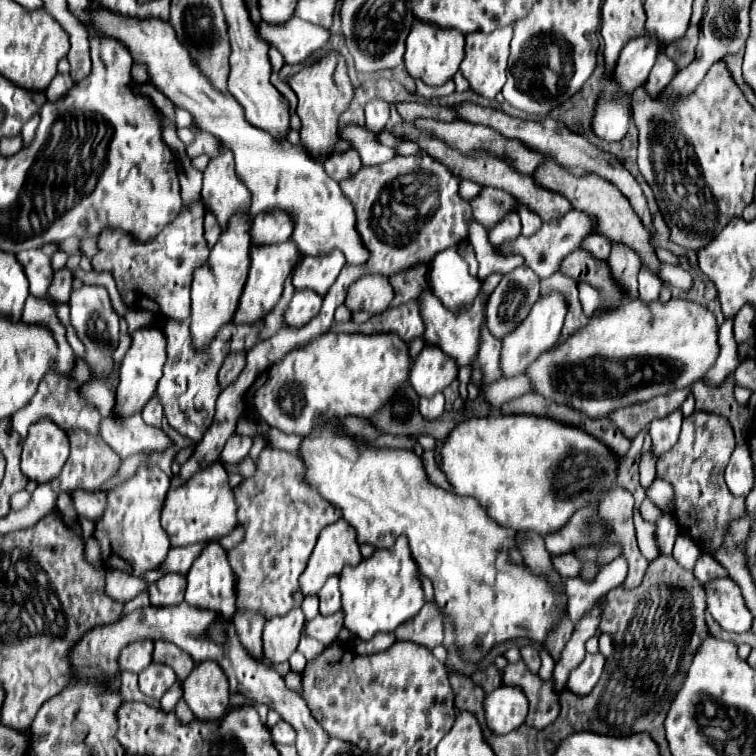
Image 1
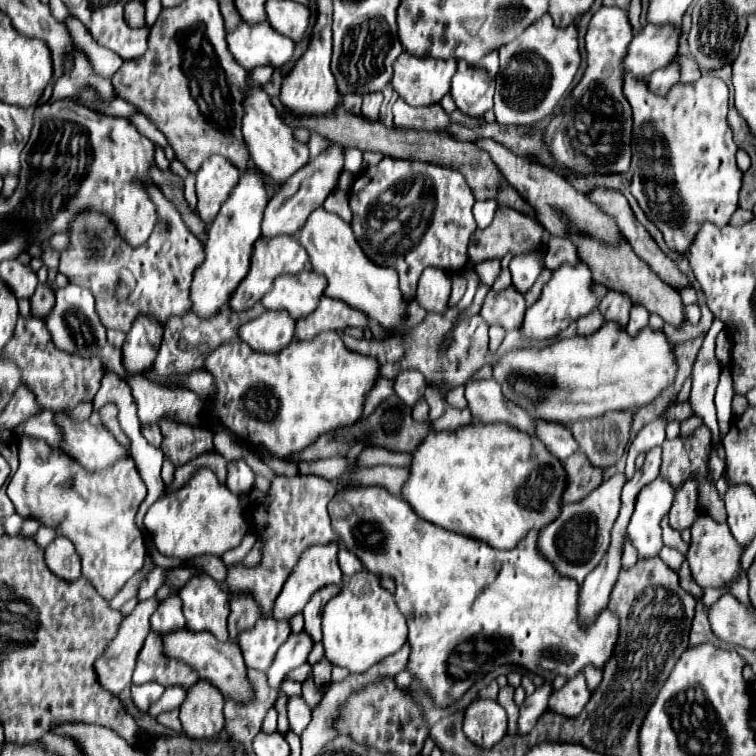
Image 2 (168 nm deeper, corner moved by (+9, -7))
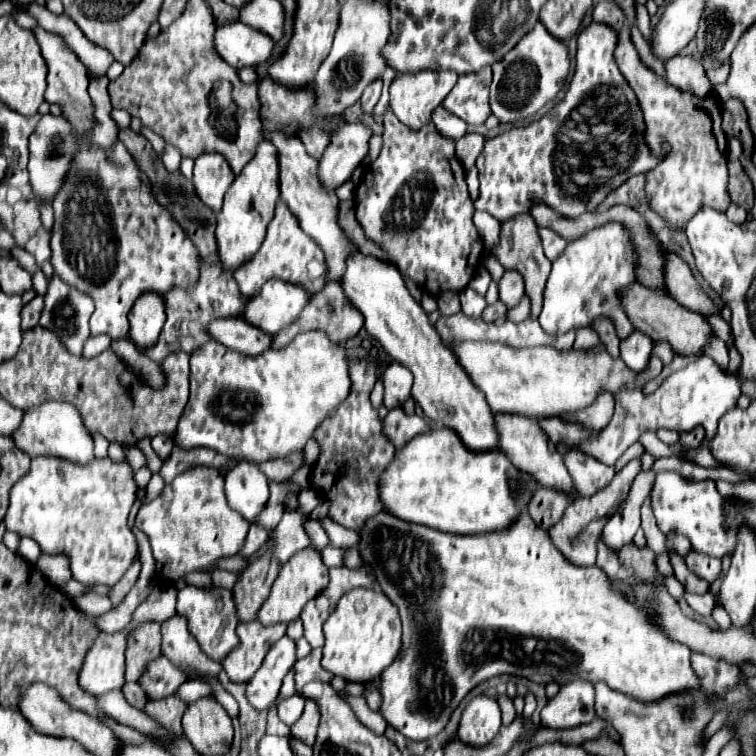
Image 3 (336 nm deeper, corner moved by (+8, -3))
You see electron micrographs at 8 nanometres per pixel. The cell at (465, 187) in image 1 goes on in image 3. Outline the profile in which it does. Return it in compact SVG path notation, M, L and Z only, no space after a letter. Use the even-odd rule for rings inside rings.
M476 210L474 212L474 224L480 232L480 238L484 242L484 246L492 246L498 240L498 232L500 232L500 222L496 218L490 218L486 212Z

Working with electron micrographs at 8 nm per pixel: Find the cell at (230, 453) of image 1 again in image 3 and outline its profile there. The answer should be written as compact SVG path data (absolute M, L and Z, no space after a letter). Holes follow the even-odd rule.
M240 462L226 472L226 498L232 510L254 522L268 500L268 478L252 462Z

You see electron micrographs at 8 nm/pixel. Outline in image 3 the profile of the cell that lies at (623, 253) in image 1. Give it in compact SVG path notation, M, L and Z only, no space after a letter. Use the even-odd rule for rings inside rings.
M596 318L596 320L592 322L592 326L596 328L600 340L606 344L610 356L616 358L616 356L618 356L620 338L618 338L618 334L616 334L616 330L614 330L614 322L610 322L610 318Z

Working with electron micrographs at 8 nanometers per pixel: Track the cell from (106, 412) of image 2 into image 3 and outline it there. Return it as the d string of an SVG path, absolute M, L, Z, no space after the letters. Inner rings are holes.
M124 446L124 454L126 454L126 460L130 462L130 466L134 470L146 466L146 458L144 458L144 454L136 446Z

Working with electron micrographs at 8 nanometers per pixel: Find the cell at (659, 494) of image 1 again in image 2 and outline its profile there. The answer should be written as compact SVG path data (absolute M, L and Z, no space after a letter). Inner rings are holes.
M665 518L665 522L663 522L663 544L671 546L671 548L679 550L683 556L687 556L689 544L685 544L685 542L681 540L681 536L679 536L675 530L671 530L671 526L667 524L667 518Z

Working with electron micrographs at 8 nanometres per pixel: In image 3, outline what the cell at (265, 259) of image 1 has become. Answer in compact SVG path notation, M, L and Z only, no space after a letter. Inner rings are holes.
M282 200L278 202L274 218L268 224L266 238L264 238L260 250L252 256L252 260L248 260L242 268L236 270L234 280L238 282L240 292L246 298L252 298L254 294L258 294L258 290L264 286L264 282L272 276L286 280L286 282L294 282L294 284L304 284L310 292L322 290L322 286L326 282L324 280L324 276L326 276L324 252L308 234L304 234L296 216L288 210L288 206Z

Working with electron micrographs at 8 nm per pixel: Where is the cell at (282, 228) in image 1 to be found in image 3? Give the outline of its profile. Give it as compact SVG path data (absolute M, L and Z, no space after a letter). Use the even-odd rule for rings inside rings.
M346 124L334 134L318 164L318 178L322 180L324 190L334 192L352 176L354 168L368 152L370 136L372 132L362 124Z

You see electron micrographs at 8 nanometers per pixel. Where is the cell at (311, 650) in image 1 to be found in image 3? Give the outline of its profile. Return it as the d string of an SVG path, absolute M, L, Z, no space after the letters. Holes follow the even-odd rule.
M306 700L306 708L302 718L290 728L290 732L298 738L302 738L308 746L314 744L316 740L316 730L318 730L318 706L314 706L314 702Z

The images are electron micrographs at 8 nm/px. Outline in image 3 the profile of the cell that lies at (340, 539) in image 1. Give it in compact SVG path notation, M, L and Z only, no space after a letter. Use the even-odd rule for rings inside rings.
M310 546L310 550L298 550L298 554L294 554L294 558L290 558L280 568L280 574L274 580L272 592L258 612L258 620L262 624L278 624L278 622L288 624L288 622L296 620L300 616L304 604L326 588L326 582L328 582L328 568L322 562L320 550L314 546Z

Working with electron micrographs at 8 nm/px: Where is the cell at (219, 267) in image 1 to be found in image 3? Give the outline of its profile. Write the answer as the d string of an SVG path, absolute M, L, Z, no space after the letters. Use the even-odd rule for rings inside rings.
M262 140L258 144L254 158L246 164L246 168L232 182L230 190L226 192L222 210L216 216L216 220L218 220L216 242L218 242L218 256L220 256L222 270L234 272L246 260L250 260L254 256L254 252L258 252L262 238L264 238L264 232L266 232L266 226L268 226L270 218L274 216L278 196L280 196L280 190L278 190L278 154L270 142Z

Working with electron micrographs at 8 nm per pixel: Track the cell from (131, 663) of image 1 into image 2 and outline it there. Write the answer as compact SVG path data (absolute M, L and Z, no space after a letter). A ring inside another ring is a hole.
M157 598L139 602L137 608L121 622L117 636L107 644L105 652L101 654L101 658L97 658L97 662L95 662L95 666L93 666L93 668L95 668L95 674L97 674L97 682L99 682L105 690L109 690L111 694L115 694L115 696L119 696L127 686L131 686L133 666L135 666L137 654L139 654L139 650L141 650L141 646L143 646L143 642L145 642L145 638L147 638L147 634L149 634L149 630L151 630L149 618L151 618L151 614L157 610L157 606L159 606L159 600L157 600Z

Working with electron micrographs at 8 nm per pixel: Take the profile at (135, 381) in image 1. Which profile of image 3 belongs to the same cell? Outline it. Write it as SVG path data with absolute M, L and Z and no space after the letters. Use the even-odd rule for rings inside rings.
M154 292L142 294L138 302L134 302L128 318L130 318L130 340L142 350L152 348L158 342L158 336L166 322L164 298Z

